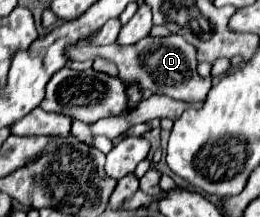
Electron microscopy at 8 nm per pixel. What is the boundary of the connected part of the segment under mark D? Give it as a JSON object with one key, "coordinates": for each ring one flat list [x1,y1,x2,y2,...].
{"coordinates":[[170,33,166,37,148,35,146,39,140,39,138,43,130,45,130,47,122,47,116,41,110,45,92,45,92,43,84,41,78,47,72,47,68,51,68,57,72,61,104,57,104,59,116,63,118,77,126,85,136,85,136,87,140,87,140,91,150,91,150,93,166,95,166,97,180,99,180,101,194,101,194,103,204,101,212,87,210,77,198,75,198,69,196,69,198,59,196,59,194,47,190,47,190,43,186,43,186,39,182,39,182,35,174,35,174,33]]}

